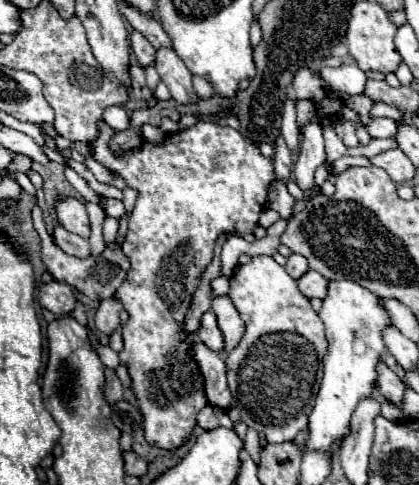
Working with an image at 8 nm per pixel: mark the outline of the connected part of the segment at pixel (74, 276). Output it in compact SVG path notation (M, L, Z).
M34 206L34 210L32 210L32 218L34 218L34 228L36 228L36 232L38 232L40 238L42 238L42 260L44 260L44 264L46 264L48 272L50 272L58 282L70 284L72 288L80 290L82 294L86 294L86 296L92 298L92 300L106 300L106 298L110 298L110 296L118 290L118 286L126 280L126 274L128 274L128 270L130 270L130 260L124 256L120 244L112 242L112 244L106 246L106 250L104 250L102 254L98 254L96 258L94 258L94 256L88 256L88 258L84 258L84 260L76 260L74 256L68 256L68 254L60 252L60 248L56 248L56 244L52 242L52 238L50 238L48 232L46 232L46 226L44 226L44 220L42 220L42 212L40 212L38 206Z

